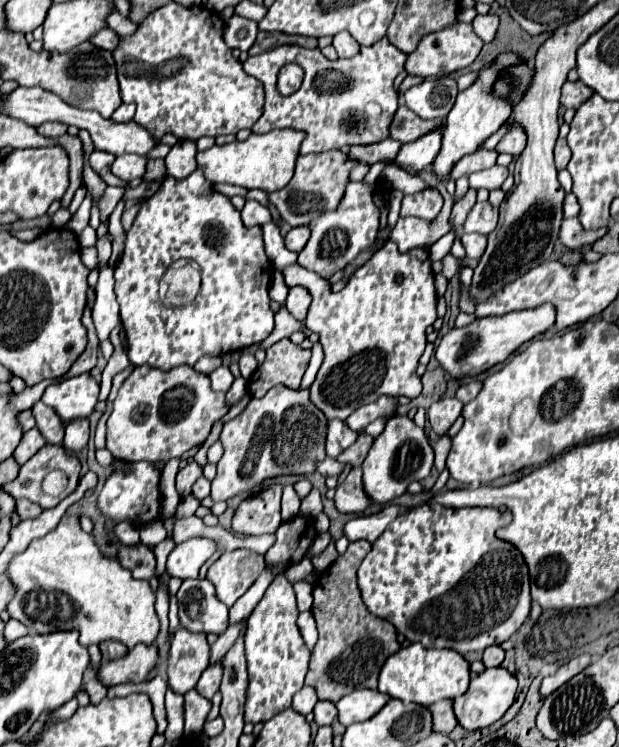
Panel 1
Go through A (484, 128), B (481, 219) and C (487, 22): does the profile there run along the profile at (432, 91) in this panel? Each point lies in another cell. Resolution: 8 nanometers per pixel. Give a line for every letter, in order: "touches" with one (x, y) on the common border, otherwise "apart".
A: touches (452, 106)
B: apart
C: apart

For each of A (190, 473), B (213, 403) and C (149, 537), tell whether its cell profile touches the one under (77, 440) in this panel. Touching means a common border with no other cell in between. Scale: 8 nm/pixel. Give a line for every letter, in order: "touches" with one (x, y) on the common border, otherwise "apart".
A: apart
B: apart
C: apart

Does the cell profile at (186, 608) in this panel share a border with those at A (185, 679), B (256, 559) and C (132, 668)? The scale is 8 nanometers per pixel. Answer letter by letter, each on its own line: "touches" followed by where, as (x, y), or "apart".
A: touches (193, 631)
B: touches (215, 592)
C: apart

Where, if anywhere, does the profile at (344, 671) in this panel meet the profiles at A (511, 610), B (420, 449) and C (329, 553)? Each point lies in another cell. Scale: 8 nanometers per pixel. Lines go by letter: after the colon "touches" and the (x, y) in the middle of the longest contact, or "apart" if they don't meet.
A: touches (362, 596)
B: apart
C: touches (330, 564)

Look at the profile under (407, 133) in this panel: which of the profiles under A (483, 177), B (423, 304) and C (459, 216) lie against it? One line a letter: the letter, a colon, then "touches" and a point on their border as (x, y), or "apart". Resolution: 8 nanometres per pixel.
A: apart
B: apart
C: apart

